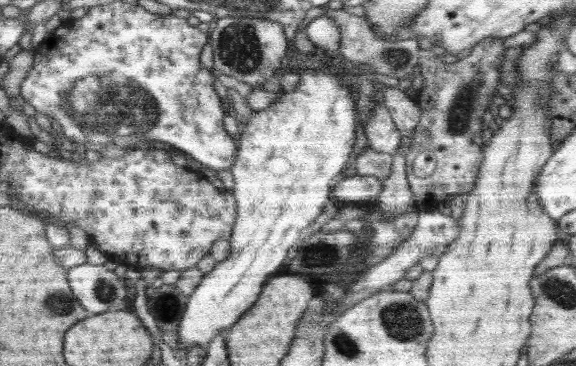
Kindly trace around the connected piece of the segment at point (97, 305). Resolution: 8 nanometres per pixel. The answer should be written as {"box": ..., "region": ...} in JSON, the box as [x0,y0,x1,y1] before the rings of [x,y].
{"box":[68,263,126,314],"region":[[[85,263],[68,271],[70,274],[70,286],[74,286],[74,296],[90,310],[92,314],[102,314],[102,312],[114,312],[122,310],[122,302],[126,300],[126,288],[122,284],[123,280],[116,276],[116,273],[106,270],[103,265],[92,266]]]}

